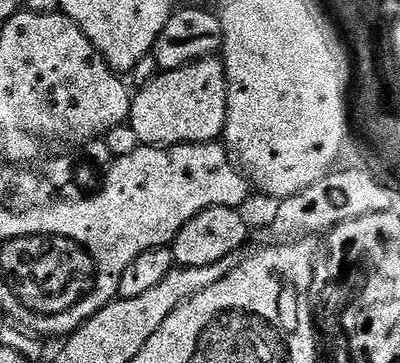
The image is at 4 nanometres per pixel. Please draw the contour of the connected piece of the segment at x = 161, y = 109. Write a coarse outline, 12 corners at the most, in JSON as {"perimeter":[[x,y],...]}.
{"perimeter":[[223,58],[160,71],[133,94],[150,147],[223,136]]}

